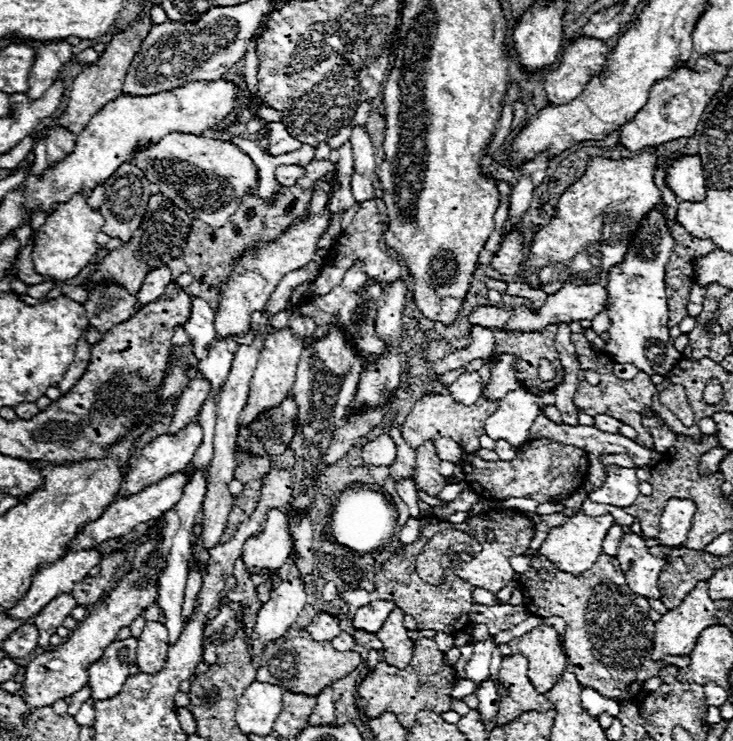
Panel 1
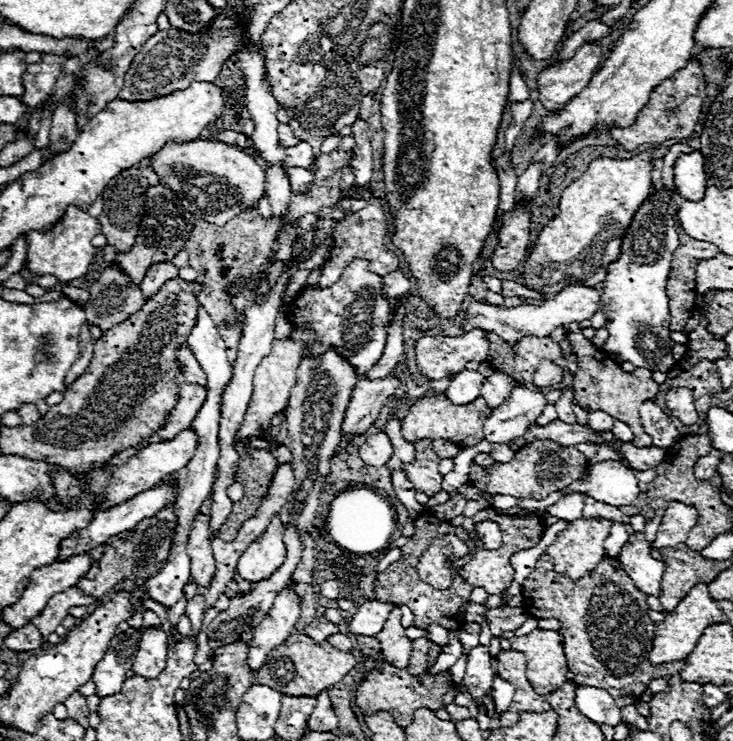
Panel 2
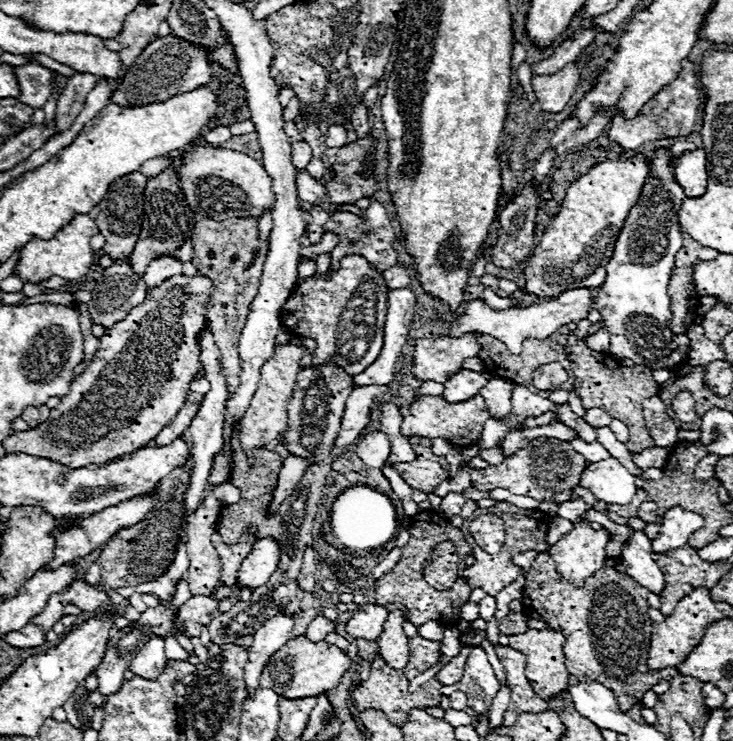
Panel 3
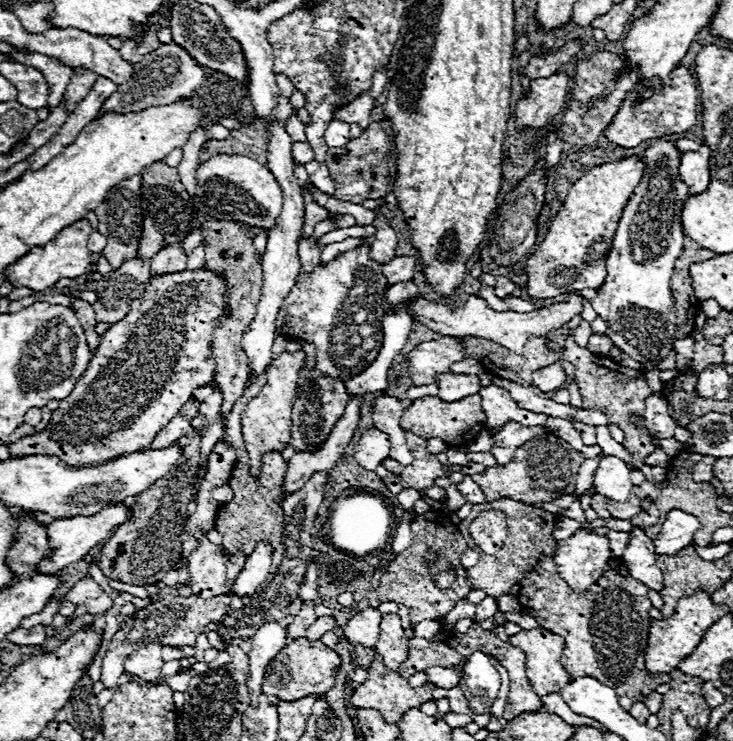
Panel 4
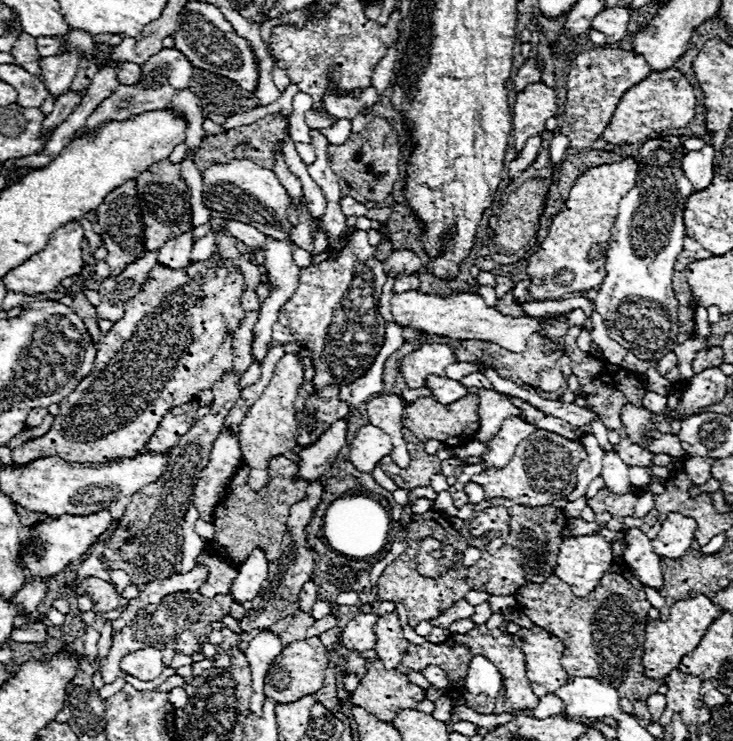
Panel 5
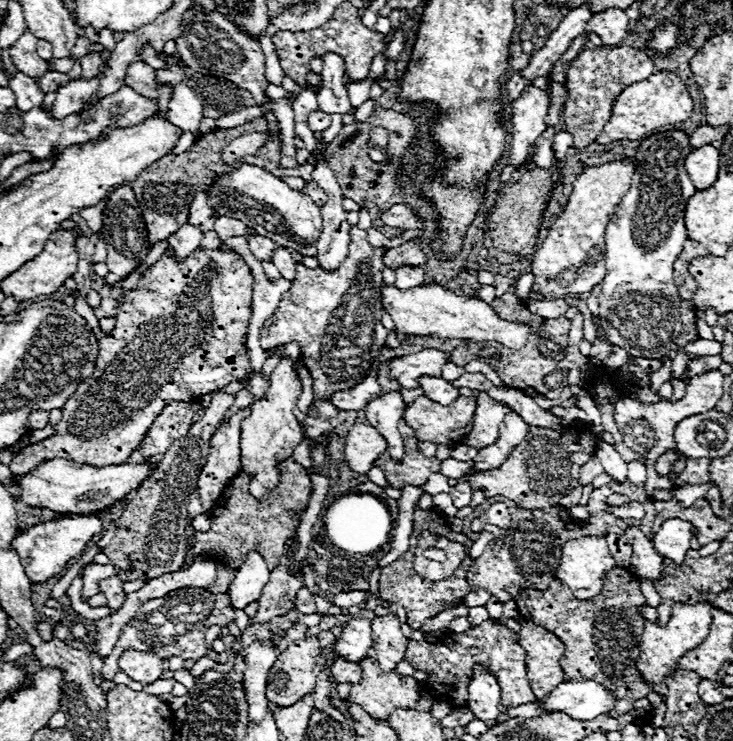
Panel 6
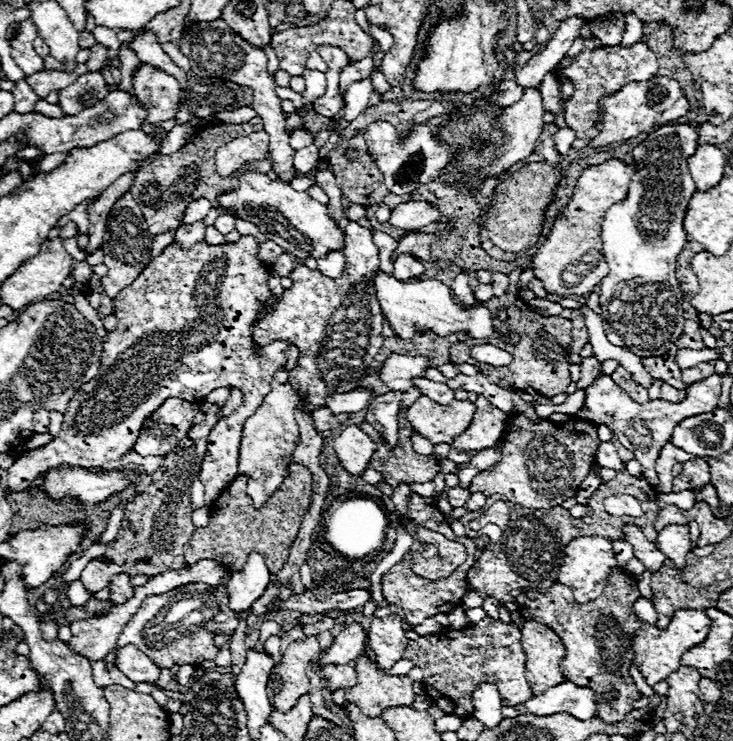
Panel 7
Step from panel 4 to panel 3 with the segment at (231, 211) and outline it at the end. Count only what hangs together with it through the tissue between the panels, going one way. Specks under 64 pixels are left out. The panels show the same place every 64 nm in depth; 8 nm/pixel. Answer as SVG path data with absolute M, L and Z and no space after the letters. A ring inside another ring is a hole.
M202 142L198 148L194 148L192 154L186 156L182 168L180 160L182 154L178 156L174 166L180 176L180 188L184 188L192 212L216 222L224 222L228 218L260 220L264 210L274 210L272 204L276 202L276 196L272 192L272 178L268 176L264 166L248 154L224 148L210 148L206 146L206 142Z

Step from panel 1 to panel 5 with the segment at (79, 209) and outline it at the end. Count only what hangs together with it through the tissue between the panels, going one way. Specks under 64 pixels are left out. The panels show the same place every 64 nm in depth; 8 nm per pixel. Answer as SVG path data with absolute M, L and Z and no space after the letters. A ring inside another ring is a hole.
M70 222L62 228L58 228L46 248L42 252L38 252L36 256L32 256L30 260L26 260L24 264L16 266L12 272L8 272L8 276L2 278L4 286L8 292L24 292L26 296L36 296L36 294L46 294L46 292L54 292L56 286L60 286L60 282L68 276L76 276L82 270L82 250L80 250L80 240L84 238L84 230L80 224Z

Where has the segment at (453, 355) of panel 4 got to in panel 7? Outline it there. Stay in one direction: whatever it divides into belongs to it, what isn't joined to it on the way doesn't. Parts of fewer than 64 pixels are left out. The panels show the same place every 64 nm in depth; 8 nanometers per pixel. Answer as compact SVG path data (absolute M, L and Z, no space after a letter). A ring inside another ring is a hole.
M392 354L384 360L380 368L380 380L392 390L392 392L406 392L412 388L412 378L418 378L424 374L424 368L428 368L430 362L422 356L400 356Z

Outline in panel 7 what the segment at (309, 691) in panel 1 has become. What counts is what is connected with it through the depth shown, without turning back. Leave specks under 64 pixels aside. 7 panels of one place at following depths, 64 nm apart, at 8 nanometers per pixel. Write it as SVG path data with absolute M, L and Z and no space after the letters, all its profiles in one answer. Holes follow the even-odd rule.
M310 636L306 640L294 640L282 654L268 680L268 696L278 712L288 712L300 696L308 694L310 682L306 678L306 666L318 652L318 640Z

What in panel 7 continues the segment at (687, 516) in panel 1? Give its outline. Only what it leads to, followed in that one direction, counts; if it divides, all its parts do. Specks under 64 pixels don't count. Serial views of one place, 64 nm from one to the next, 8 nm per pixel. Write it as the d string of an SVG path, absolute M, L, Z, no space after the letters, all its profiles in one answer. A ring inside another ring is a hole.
M686 524L666 526L662 532L658 532L658 538L654 544L656 548L660 548L660 552L664 552L668 560L674 562L678 570L686 566L686 556L692 550L692 540L690 540Z

